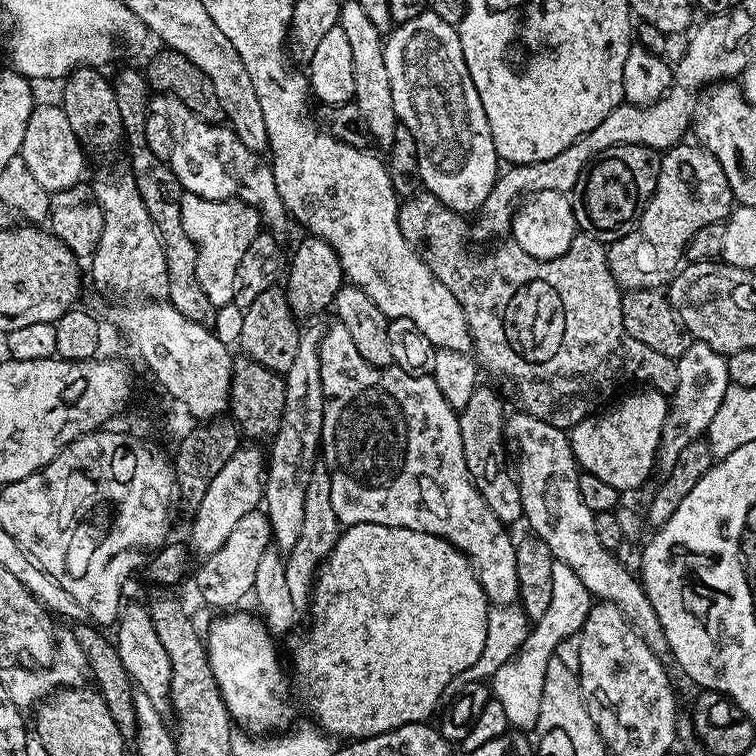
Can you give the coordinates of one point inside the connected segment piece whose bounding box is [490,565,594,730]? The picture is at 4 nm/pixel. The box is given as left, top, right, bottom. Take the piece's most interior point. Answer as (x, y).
(517, 684)

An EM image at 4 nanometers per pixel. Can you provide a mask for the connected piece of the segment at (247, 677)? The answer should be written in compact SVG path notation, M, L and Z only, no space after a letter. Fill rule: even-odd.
M232 610L227 614L217 615L220 617L209 626L208 638L206 634L208 661L212 663L216 685L220 687L220 696L224 699L224 705L232 720L239 727L241 724L244 727L241 729L249 733L264 734L260 732L270 731L284 716L284 676L280 673L280 660L276 657L277 641L263 619L259 615L251 616L248 612L240 611Z

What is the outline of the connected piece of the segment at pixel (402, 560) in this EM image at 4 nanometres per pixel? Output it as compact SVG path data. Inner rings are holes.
M377 524L347 525L336 540L335 548L318 568L311 599L314 601L314 612L316 610L316 617L312 620L312 637L308 640L309 649L302 649L300 657L296 660L296 672L312 687L312 712L316 715L317 722L321 724L317 725L332 738L348 736L344 738L349 741L364 740L368 736L389 732L403 724L418 724L427 721L428 715L432 711L432 715L437 711L441 703L440 695L444 696L447 693L448 683L458 674L462 674L468 666L473 666L478 662L483 646L486 644L486 624L490 601L484 595L482 586L476 581L476 574L472 570L468 557L461 554L453 544L434 534Z

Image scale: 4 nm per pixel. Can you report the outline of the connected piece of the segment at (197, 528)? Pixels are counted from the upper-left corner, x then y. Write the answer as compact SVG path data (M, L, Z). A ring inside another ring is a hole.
M254 444L241 445L230 460L222 466L222 470L210 482L206 495L199 506L193 511L192 526L190 528L190 538L188 545L191 553L197 559L203 560L214 554L215 550L221 548L222 543L226 542L234 527L246 516L255 511L263 499L263 479L266 469L266 456Z

